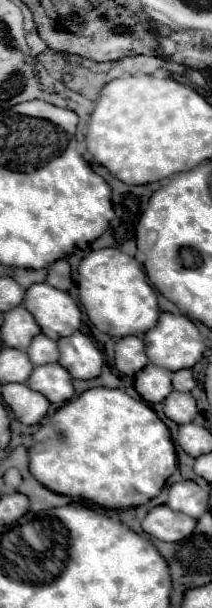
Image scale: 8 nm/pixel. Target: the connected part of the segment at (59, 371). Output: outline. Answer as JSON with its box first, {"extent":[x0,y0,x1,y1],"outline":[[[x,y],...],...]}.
{"extent":[27,363,75,403],"outline":[[[59,363],[35,367],[27,385],[33,391],[45,395],[51,403],[65,403],[75,395],[71,375]]]}

